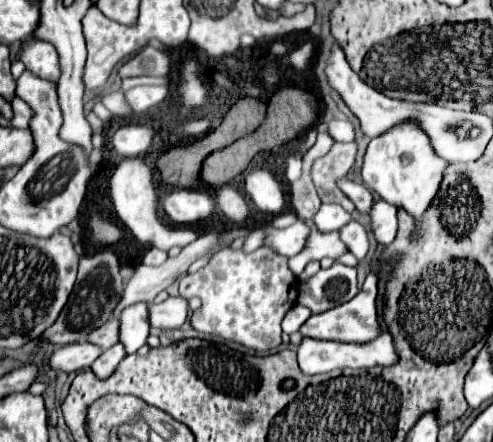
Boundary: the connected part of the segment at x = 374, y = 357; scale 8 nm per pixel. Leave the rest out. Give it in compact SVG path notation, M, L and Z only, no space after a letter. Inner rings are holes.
M387 331L377 335L373 341L367 343L341 343L341 341L323 341L323 339L311 339L303 337L299 349L297 349L297 361L303 373L307 375L317 375L317 373L329 373L333 369L343 369L343 367L353 367L353 369L365 369L365 367L389 367L395 363L395 347L391 343L391 337Z

